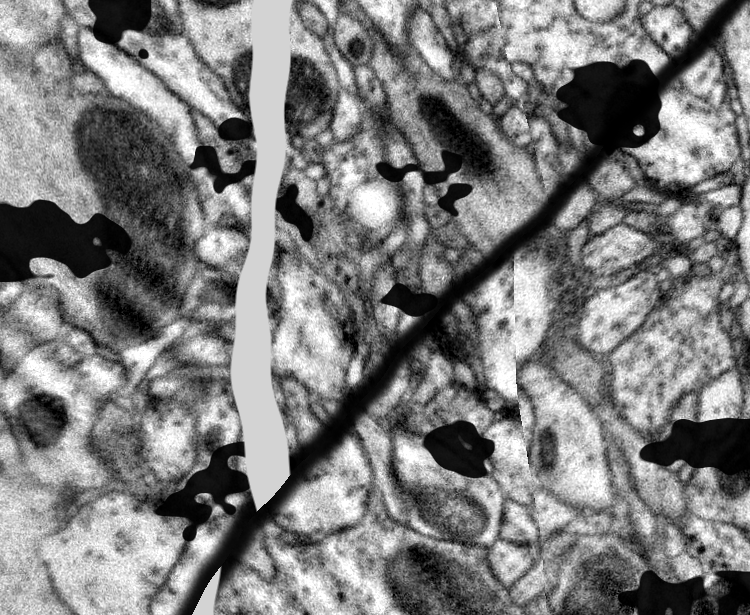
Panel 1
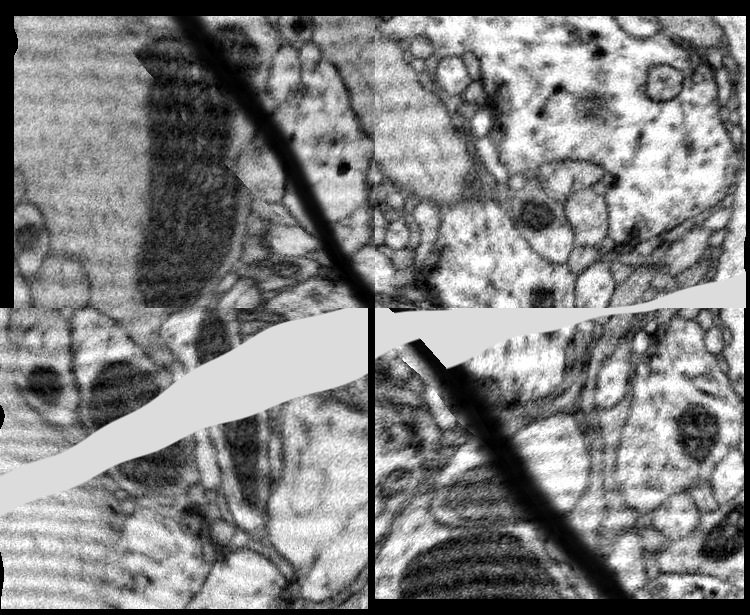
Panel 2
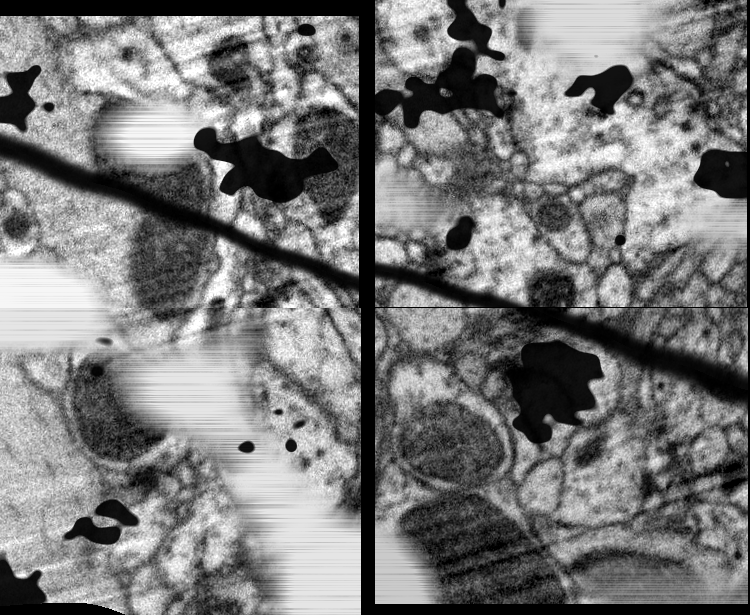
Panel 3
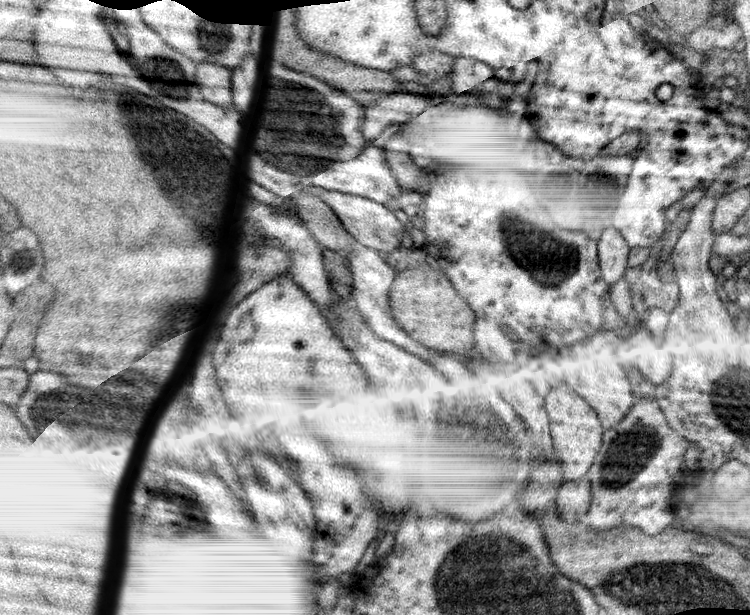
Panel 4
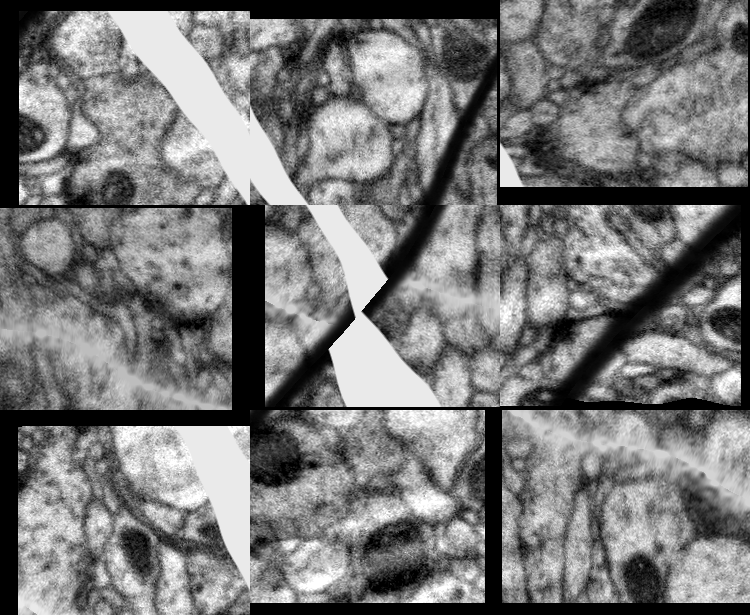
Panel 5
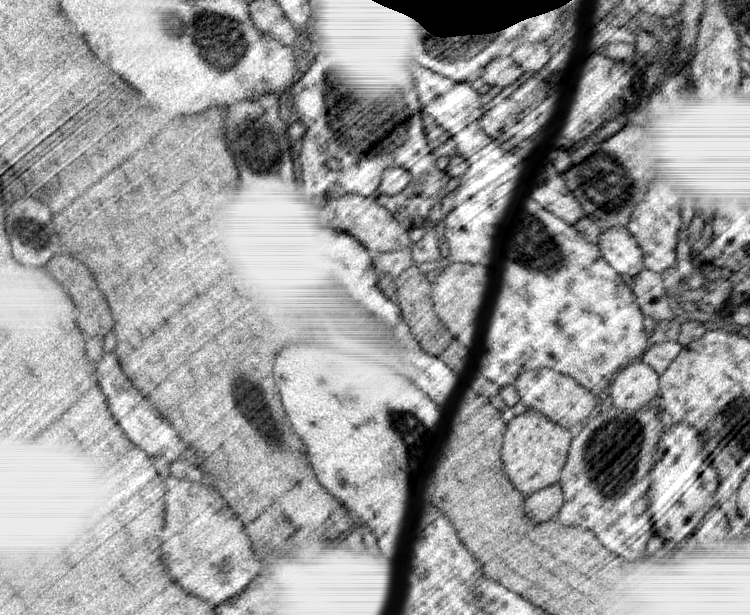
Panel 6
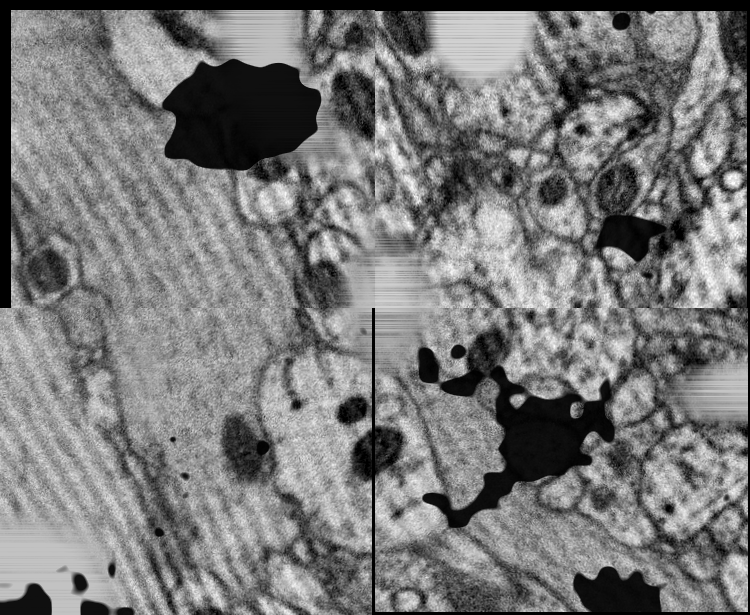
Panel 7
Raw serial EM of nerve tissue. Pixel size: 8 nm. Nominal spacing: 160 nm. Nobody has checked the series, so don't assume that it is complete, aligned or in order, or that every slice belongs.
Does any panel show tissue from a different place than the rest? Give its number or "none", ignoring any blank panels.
5

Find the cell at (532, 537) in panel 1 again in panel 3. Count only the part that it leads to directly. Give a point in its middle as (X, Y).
(529, 453)

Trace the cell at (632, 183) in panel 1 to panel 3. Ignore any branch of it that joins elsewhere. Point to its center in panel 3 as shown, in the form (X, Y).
(605, 215)

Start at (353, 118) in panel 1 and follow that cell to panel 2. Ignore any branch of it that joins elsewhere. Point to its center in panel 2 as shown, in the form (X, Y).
(287, 80)

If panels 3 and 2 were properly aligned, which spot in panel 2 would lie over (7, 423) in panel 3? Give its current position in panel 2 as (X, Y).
(21, 428)

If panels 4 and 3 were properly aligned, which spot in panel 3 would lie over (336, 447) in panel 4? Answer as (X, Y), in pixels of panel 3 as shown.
(314, 434)

